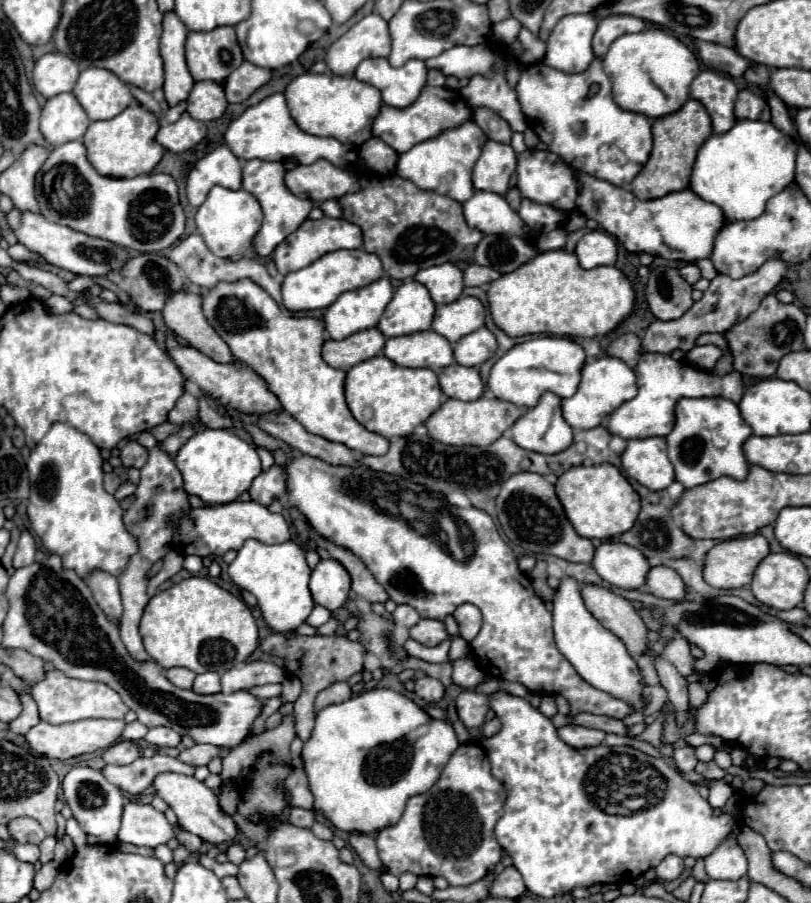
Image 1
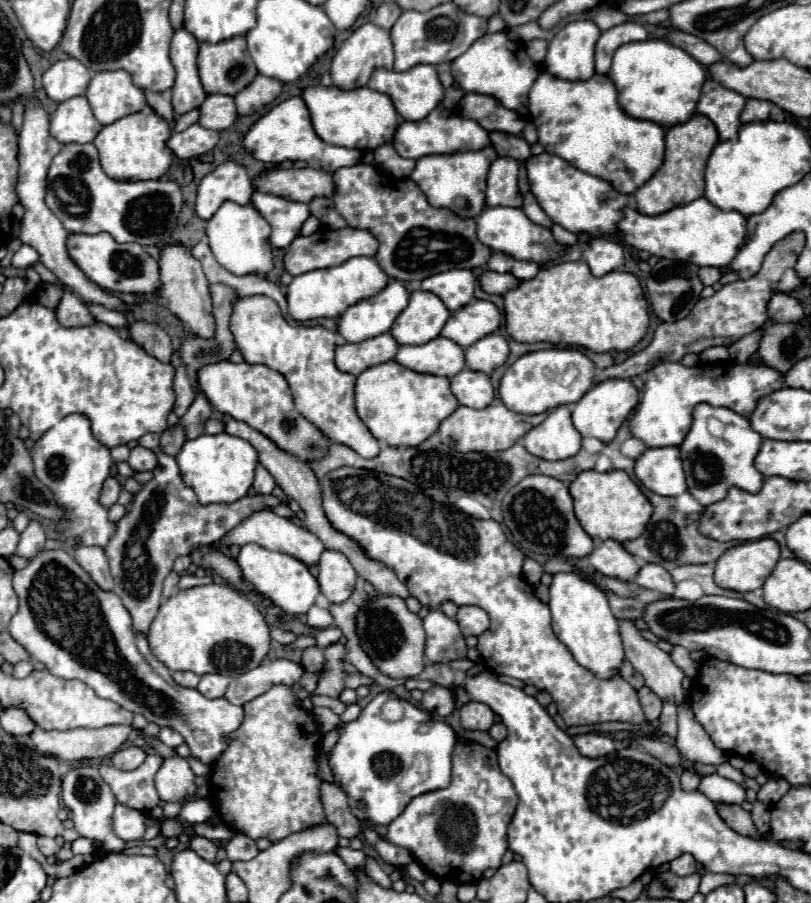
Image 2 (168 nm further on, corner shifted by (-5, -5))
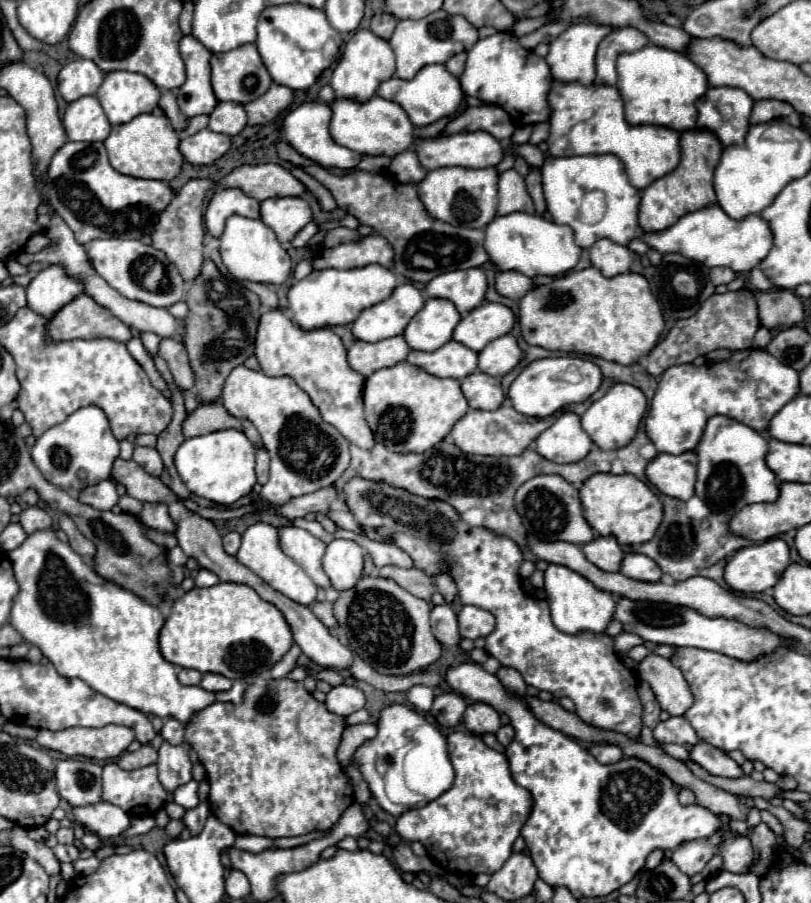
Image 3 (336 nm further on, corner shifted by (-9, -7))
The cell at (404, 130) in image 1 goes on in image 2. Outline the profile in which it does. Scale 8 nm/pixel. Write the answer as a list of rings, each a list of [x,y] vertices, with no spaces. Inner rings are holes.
[[[437,107],[421,121],[403,121],[393,137],[393,147],[405,159],[421,159],[425,155],[449,155],[449,151],[479,151],[489,145],[489,133],[473,119],[463,119],[455,111]]]

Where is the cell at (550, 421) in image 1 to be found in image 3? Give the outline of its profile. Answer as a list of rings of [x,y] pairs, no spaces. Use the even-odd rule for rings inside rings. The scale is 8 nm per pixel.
[[[563,413],[533,443],[533,449],[553,463],[575,463],[591,451],[593,441],[581,429],[575,413]]]

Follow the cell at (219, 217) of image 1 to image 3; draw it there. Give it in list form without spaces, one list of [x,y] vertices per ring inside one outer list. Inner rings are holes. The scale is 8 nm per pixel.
[[[231,215],[225,223],[221,235],[219,253],[235,279],[247,279],[257,283],[283,283],[291,273],[291,259],[287,251],[277,241],[273,229],[269,229],[261,219],[249,219],[241,215]]]

